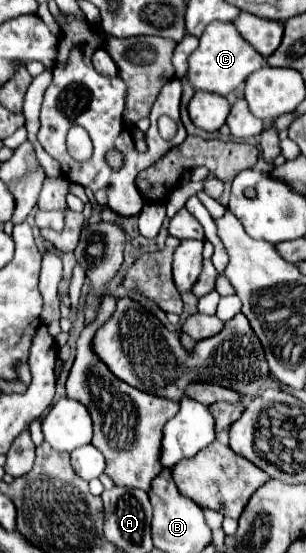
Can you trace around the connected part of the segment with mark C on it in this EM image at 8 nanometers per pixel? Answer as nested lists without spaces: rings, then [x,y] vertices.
[[[210,23],[206,31],[200,37],[198,49],[188,57],[188,71],[186,79],[196,91],[206,93],[218,93],[226,97],[230,91],[234,91],[250,73],[258,71],[262,67],[262,55],[256,53],[256,49],[246,43],[236,27],[232,23]]]

